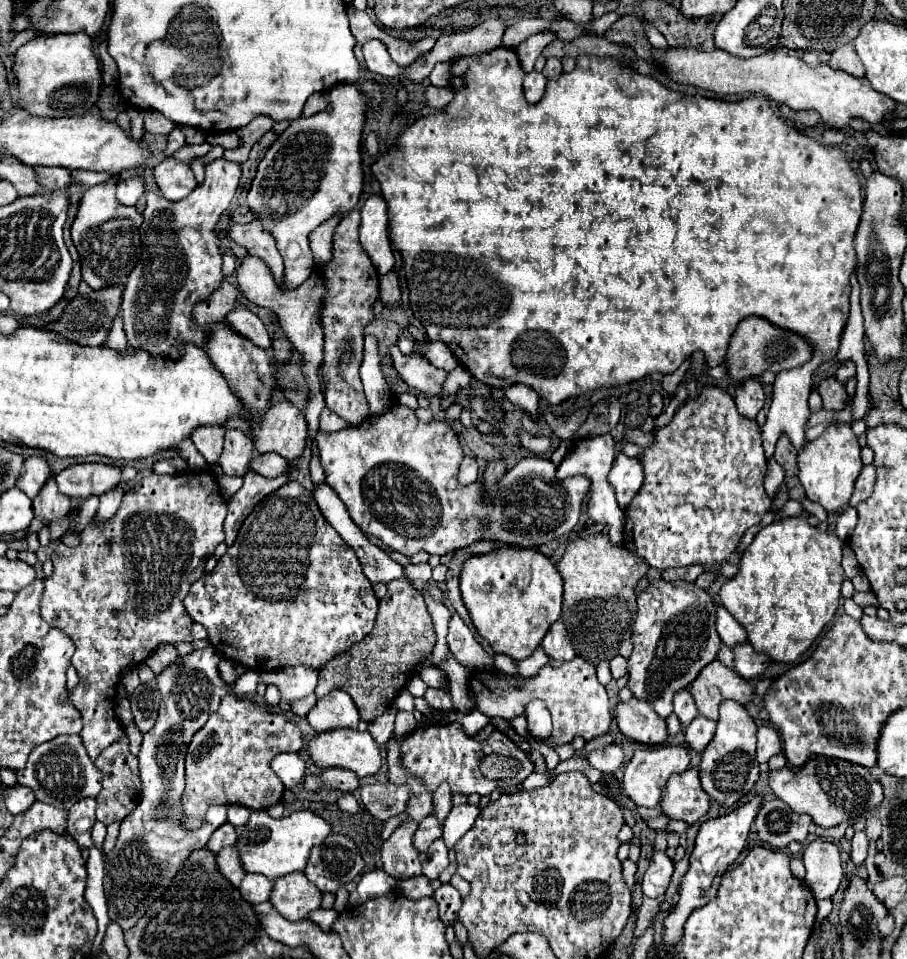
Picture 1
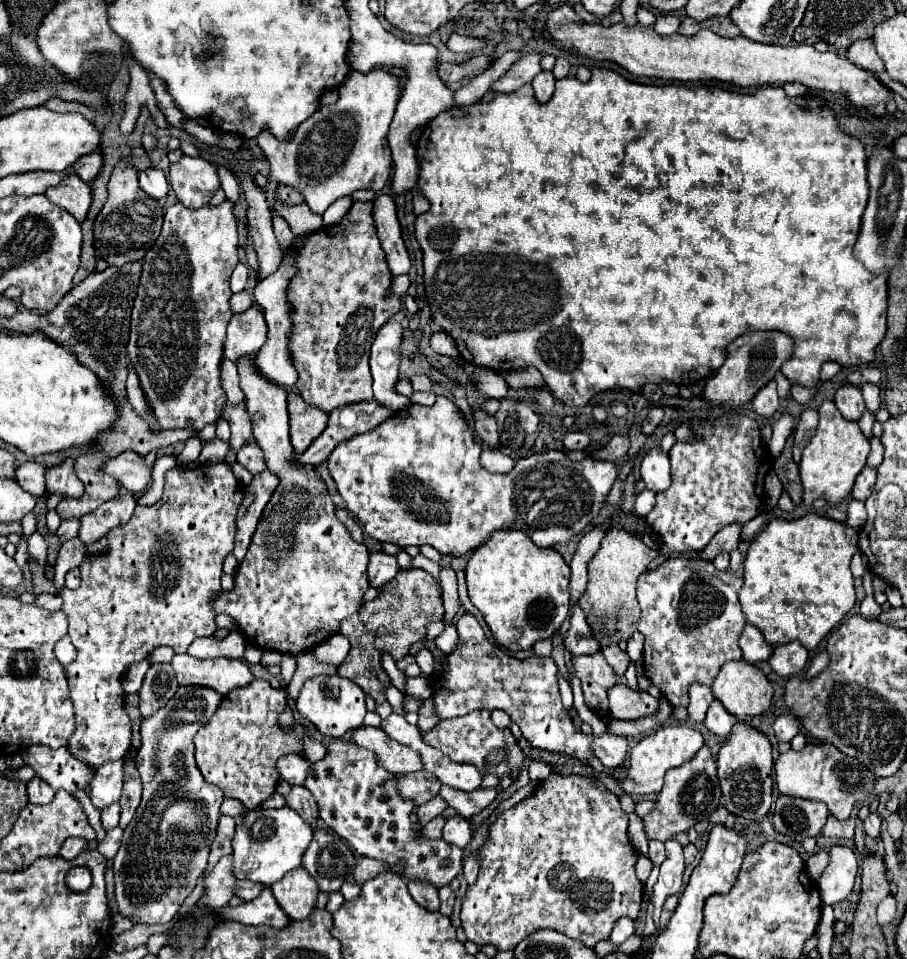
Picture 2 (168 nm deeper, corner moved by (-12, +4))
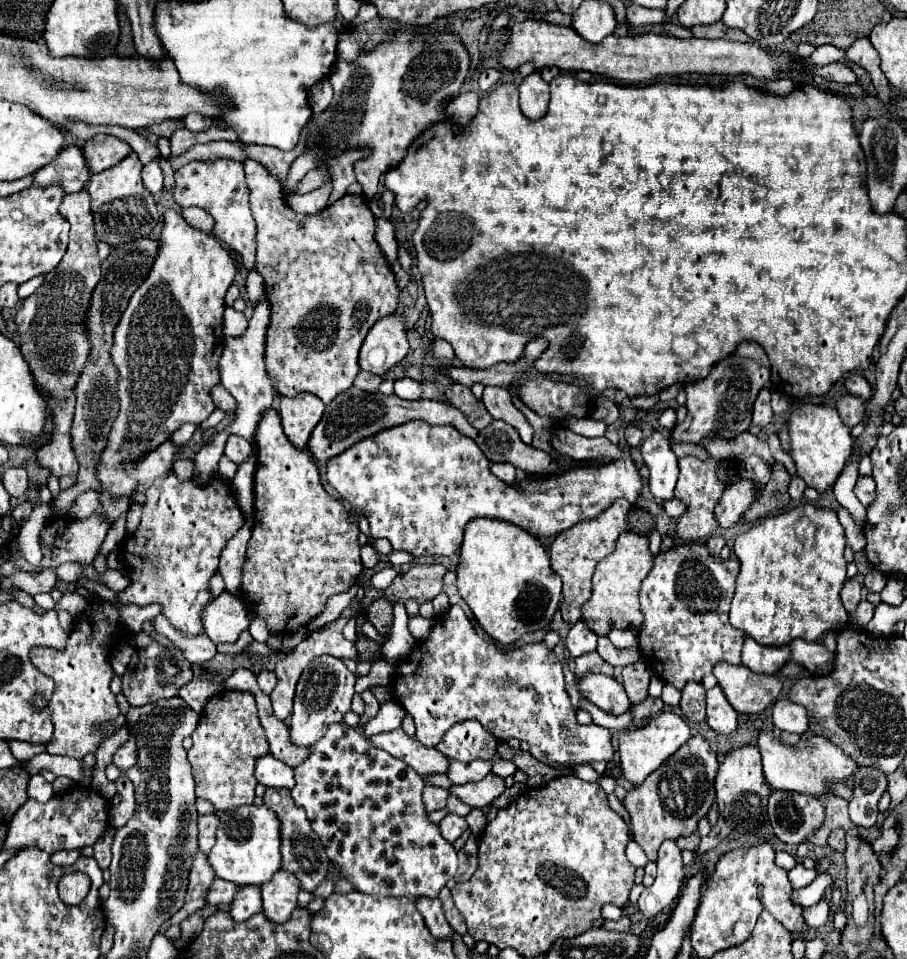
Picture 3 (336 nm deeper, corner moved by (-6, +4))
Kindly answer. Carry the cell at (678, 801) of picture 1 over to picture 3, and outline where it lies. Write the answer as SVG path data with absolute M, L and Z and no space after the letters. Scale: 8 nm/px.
M700 735L692 737L670 761L666 761L664 769L656 769L650 777L640 785L628 791L624 805L632 819L632 835L634 841L644 849L650 861L656 861L656 853L662 841L678 839L682 835L690 835L696 831L698 821L708 813L714 803L714 777L718 769L718 759L708 741Z

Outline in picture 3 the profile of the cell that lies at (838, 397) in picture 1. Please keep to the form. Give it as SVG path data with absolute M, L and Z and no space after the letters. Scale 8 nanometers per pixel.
M844 395L844 397L840 397L838 399L838 403L836 403L836 411L840 413L840 419L844 421L844 425L848 425L848 427L854 427L854 425L858 425L860 421L862 421L862 417L864 417L864 407L866 403L860 399L860 397L856 397L856 395Z

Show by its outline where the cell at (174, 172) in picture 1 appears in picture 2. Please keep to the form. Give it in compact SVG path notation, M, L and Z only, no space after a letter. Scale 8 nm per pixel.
M186 155L170 165L170 183L178 201L190 209L208 205L212 195L220 189L216 167L202 157Z

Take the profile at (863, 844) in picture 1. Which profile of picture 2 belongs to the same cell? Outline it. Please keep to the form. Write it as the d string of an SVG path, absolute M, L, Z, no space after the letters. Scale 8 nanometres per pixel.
M870 813L866 819L864 819L864 827L866 827L866 833L870 835L870 837L878 837L880 835L880 815L878 813Z

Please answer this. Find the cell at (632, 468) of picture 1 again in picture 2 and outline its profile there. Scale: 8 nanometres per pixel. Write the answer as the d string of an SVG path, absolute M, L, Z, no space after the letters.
M652 447L646 451L640 465L642 479L648 489L660 493L670 485L670 457L660 447Z

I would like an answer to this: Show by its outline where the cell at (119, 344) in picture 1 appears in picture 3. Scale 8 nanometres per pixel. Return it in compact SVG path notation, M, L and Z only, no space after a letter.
M178 459L178 461L174 463L174 473L176 473L182 481L190 479L192 473L194 473L194 459Z

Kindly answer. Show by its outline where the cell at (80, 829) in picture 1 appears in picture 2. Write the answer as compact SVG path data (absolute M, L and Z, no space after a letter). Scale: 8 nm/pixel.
M124 759L108 761L108 765L100 765L100 769L96 769L96 777L92 779L90 785L90 799L96 809L104 809L120 799L122 777L124 777Z

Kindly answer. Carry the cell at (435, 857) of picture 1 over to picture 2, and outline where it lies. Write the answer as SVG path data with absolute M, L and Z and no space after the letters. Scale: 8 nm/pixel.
M336 739L328 745L328 755L310 765L304 787L308 787L312 797L316 799L318 813L320 813L322 821L336 835L346 839L348 845L358 855L378 859L386 865L386 869L390 869L394 865L404 865L404 869L400 873L404 879L430 883L430 885L440 889L440 887L448 885L460 873L460 869L462 869L462 849L456 847L456 845L448 845L444 839L428 839L428 837L412 839L412 821L410 821L412 801L400 797L400 793L396 791L396 779L398 779L398 775L388 773L382 765L378 765L376 757L372 757L372 753L368 753L368 749L360 749L358 745L352 745L350 741Z

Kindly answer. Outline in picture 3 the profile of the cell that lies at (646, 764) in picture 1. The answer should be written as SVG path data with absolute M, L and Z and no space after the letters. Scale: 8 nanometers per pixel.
M664 711L656 717L652 717L644 727L636 731L626 731L620 735L620 767L624 777L636 787L642 785L644 779L656 771L670 755L674 755L686 741L690 739L690 727L684 723L684 719L672 711Z

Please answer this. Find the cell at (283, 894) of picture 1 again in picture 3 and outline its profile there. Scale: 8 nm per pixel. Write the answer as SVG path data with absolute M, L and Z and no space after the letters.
M280 869L272 881L262 885L262 901L264 901L264 915L274 923L290 921L292 911L298 907L298 893L300 881L294 873Z

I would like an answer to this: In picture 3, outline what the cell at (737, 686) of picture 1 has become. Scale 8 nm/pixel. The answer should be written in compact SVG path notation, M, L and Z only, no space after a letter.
M718 663L714 677L738 713L762 713L776 701L782 689L782 683L774 675L752 673L746 665Z

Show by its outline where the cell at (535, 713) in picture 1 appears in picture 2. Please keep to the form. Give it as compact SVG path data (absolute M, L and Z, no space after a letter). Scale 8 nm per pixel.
M464 613L456 621L458 645L446 655L446 665L432 681L432 701L434 715L442 719L462 717L476 709L502 709L510 719L522 729L524 739L536 747L550 753L564 753L576 759L600 759L606 769L618 767L626 759L626 737L612 735L604 731L602 735L586 735L572 721L562 705L558 691L558 667L552 657L530 655L526 659L516 659L492 641L486 639L480 623L474 615Z

